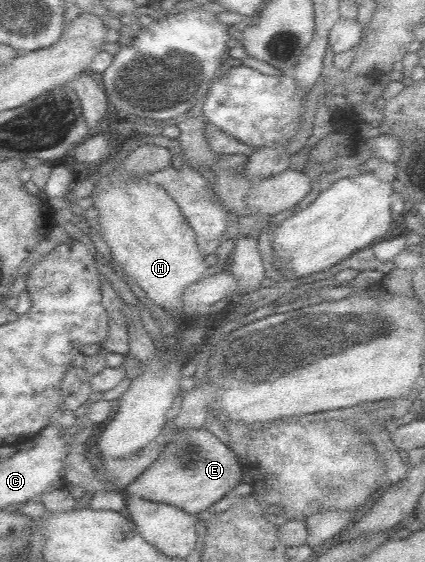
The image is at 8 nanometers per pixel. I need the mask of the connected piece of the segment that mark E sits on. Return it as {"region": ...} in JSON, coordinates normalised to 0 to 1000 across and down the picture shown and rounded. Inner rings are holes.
{"region":[[[487,760],[409,767],[391,790],[367,820],[296,867],[306,881],[409,899],[445,915],[487,913],[496,899],[532,881],[544,883],[544,872],[562,863],[574,829],[560,824],[546,799]]]}

